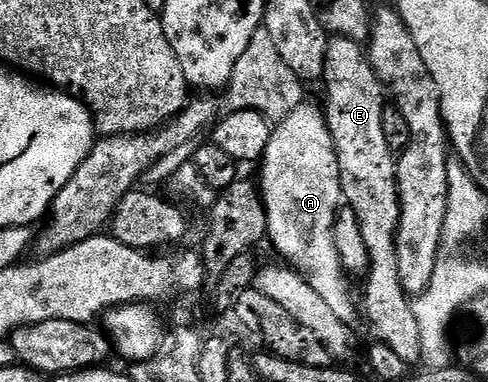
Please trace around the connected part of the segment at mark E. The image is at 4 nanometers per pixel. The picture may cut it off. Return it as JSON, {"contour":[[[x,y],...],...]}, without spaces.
{"contour":[[[345,36],[329,39],[322,87],[325,92],[322,111],[336,147],[342,200],[354,210],[354,218],[358,218],[370,254],[364,304],[362,300],[363,319],[364,316],[368,319],[376,335],[373,337],[379,343],[390,346],[402,362],[416,366],[422,360],[422,338],[412,300],[402,290],[402,278],[398,278],[396,232],[400,228],[400,191],[396,185],[397,157],[382,130],[386,89],[368,61],[368,53],[361,41]]]}

